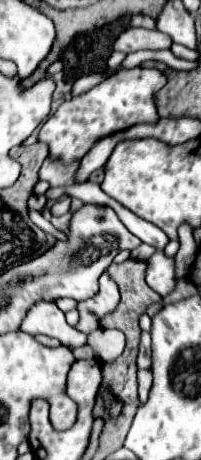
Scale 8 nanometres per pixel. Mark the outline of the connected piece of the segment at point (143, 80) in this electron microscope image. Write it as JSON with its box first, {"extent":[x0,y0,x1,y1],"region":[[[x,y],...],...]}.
{"extent":[40,69,166,163],"region":[[[124,69],[104,79],[90,91],[64,101],[40,129],[40,141],[50,147],[50,157],[64,163],[80,161],[88,149],[102,137],[128,129],[138,123],[154,123],[158,119],[154,93],[166,85],[166,77],[158,69]]]}

